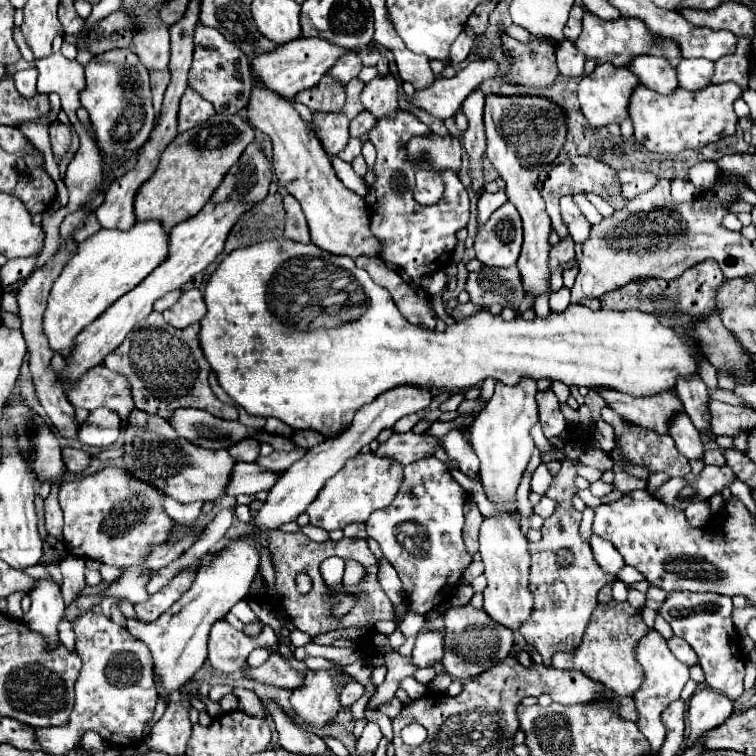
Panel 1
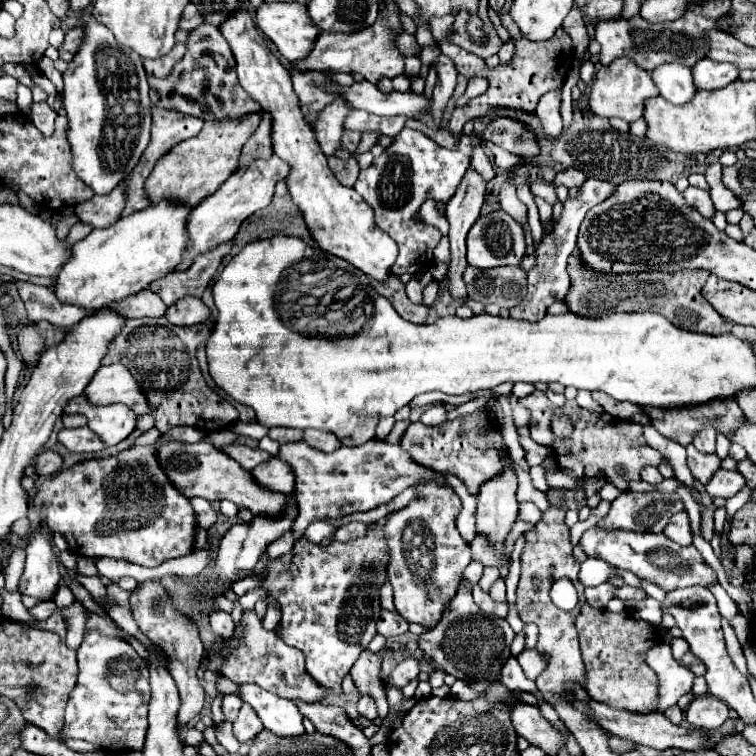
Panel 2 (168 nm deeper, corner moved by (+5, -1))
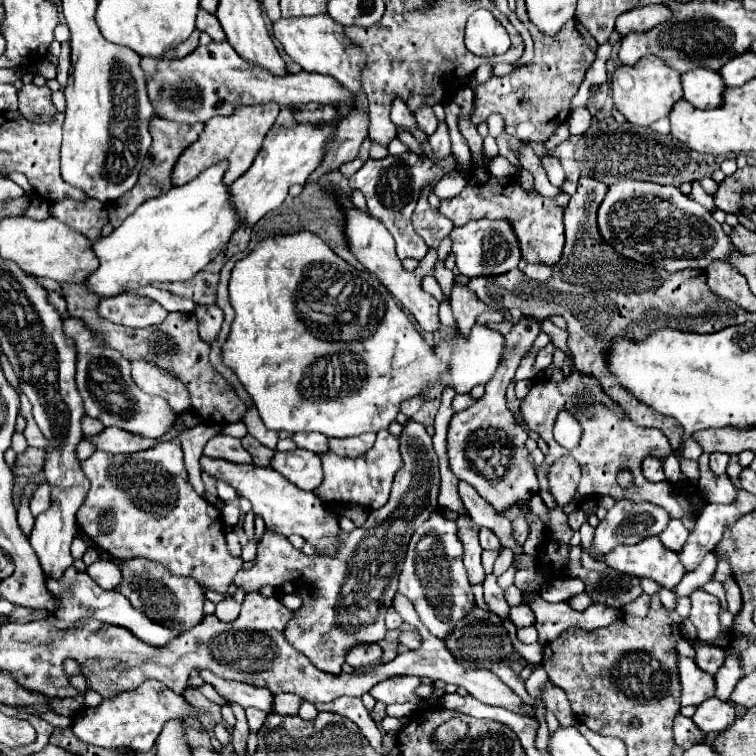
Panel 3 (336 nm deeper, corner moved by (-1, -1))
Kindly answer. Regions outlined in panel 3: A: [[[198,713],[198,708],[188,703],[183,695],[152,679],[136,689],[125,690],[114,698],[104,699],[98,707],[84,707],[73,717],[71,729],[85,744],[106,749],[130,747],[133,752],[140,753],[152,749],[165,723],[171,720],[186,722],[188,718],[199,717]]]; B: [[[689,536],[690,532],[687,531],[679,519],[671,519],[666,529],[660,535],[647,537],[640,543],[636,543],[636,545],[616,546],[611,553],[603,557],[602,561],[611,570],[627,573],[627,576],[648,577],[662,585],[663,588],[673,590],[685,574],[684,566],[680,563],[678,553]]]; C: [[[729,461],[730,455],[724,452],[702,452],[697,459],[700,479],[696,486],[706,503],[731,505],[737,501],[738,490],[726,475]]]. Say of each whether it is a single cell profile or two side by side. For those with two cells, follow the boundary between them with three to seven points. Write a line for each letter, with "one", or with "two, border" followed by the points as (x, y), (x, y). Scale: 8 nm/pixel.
A: one
B: two, border (657, 536), (665, 548), (677, 554)
C: two, border (709, 454), (709, 468), (717, 475), (725, 474)

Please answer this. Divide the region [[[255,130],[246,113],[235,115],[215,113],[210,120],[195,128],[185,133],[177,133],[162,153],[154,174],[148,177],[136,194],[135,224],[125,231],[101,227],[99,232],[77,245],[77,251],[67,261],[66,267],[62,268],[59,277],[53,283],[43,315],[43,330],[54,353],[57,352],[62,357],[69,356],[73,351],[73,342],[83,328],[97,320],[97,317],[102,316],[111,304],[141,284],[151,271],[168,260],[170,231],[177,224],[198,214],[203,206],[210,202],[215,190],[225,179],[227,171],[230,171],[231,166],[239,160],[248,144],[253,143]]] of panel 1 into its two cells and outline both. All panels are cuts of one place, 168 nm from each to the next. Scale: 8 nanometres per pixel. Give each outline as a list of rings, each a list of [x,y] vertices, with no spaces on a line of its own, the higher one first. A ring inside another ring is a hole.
[[[215,113],[210,120],[195,128],[177,133],[162,153],[154,174],[136,194],[134,212],[137,220],[159,220],[166,232],[170,232],[177,224],[202,211],[225,179],[227,171],[239,160],[248,144],[253,143],[255,130],[246,113]]]
[[[136,220],[129,229],[102,228],[77,245],[77,251],[53,283],[43,315],[43,330],[51,350],[67,357],[73,342],[103,312],[133,290],[169,256],[169,236],[159,220]]]

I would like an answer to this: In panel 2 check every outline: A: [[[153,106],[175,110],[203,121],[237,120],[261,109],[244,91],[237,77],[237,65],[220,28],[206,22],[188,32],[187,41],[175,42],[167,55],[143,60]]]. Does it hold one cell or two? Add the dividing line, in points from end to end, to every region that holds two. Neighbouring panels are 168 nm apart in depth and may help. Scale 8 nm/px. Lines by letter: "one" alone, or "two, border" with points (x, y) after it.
A: two, border (185, 42), (183, 55), (173, 65), (166, 77), (148, 76)

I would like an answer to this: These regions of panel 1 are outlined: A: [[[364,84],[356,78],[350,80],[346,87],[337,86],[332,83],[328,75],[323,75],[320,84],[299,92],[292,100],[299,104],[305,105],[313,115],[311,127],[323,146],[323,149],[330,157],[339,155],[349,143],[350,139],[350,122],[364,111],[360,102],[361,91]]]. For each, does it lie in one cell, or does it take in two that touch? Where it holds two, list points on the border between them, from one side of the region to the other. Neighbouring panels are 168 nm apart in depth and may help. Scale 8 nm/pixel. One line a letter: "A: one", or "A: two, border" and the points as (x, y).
A: two, border (344, 87), (345, 101), (339, 109), (312, 114)

